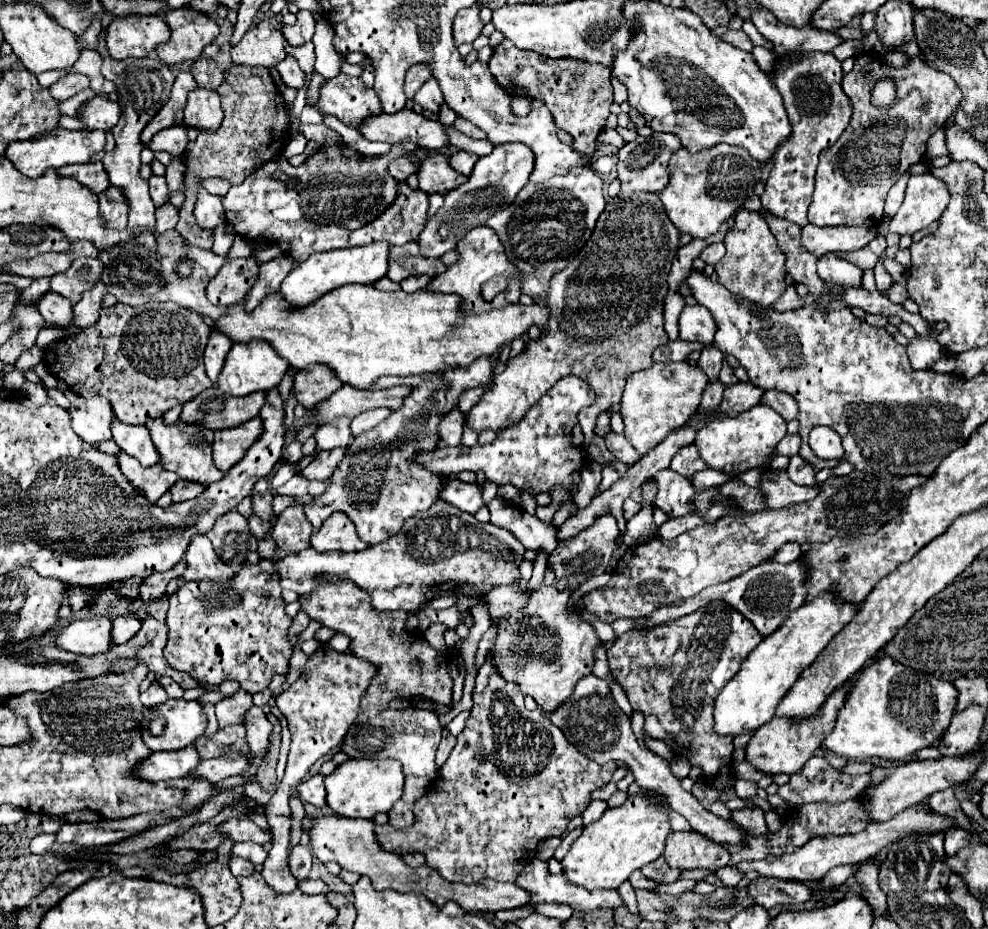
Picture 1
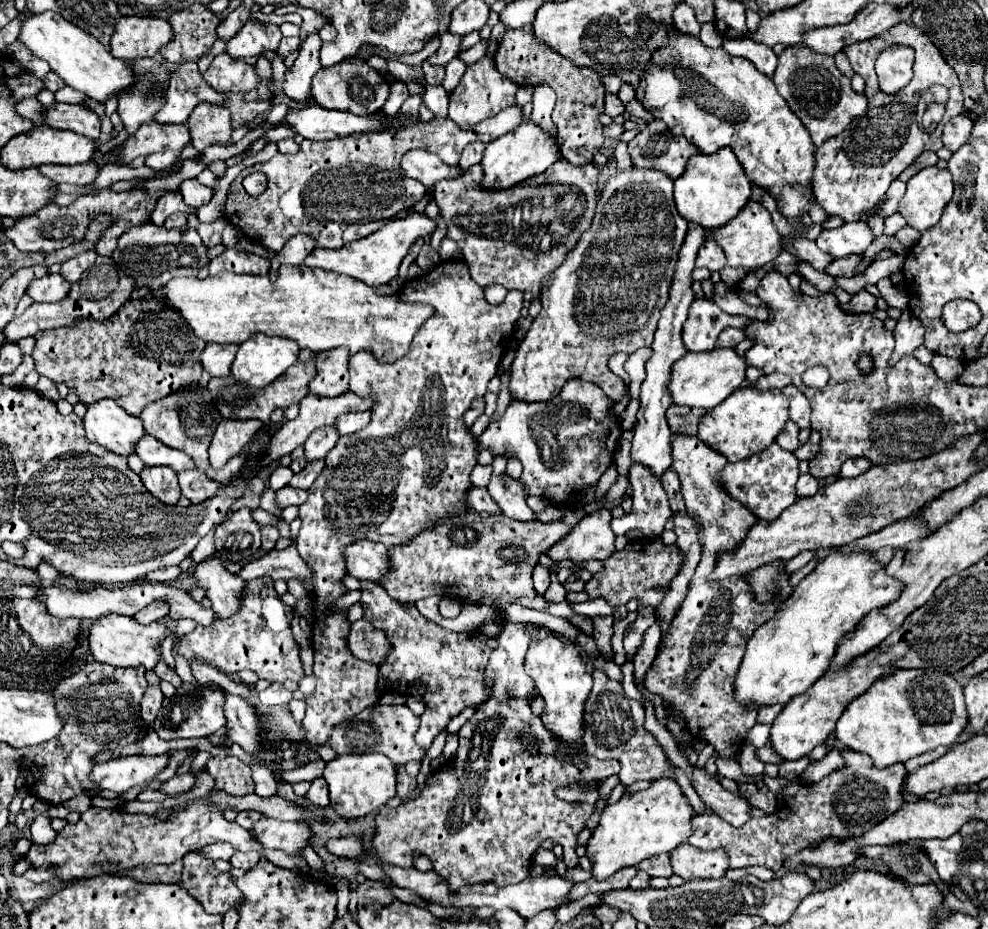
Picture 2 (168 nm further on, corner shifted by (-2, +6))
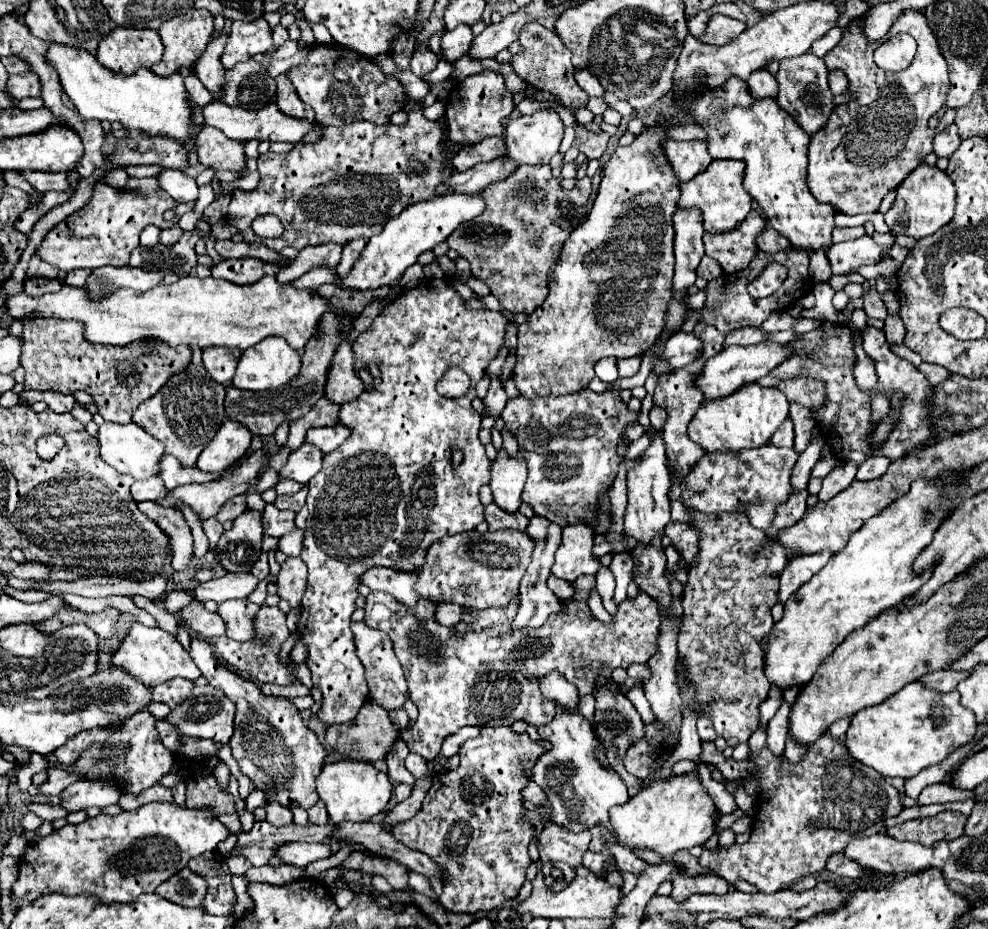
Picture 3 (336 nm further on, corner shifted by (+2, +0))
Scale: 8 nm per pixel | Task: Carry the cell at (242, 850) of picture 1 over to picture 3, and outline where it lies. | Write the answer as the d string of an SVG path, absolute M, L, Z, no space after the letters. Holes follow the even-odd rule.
M149 802L137 810L121 812L117 816L99 814L87 818L81 824L67 824L61 830L53 830L49 836L31 842L19 862L19 878L13 884L13 904L31 902L49 892L63 892L67 896L89 894L97 896L103 904L111 902L131 902L143 892L155 892L155 888L171 878L175 872L183 870L187 862L203 852L213 852L215 846L229 836L229 830L207 812L207 808L189 810L177 806L175 802Z

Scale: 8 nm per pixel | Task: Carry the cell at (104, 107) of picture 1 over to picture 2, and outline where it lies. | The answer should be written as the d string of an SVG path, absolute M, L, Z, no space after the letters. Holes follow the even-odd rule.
M59 104L45 108L45 124L61 130L73 130L97 140L101 132L101 116L87 104Z

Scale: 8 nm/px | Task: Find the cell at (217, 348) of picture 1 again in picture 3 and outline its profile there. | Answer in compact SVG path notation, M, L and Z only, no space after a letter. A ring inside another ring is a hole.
M205 348L203 364L207 372L211 372L213 380L217 380L219 384L227 384L231 382L237 370L239 356L241 356L241 350L237 348Z

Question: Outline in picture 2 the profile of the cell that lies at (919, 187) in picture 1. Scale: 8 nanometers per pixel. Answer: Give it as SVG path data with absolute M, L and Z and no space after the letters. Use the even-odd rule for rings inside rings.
M937 166L923 168L907 180L907 192L899 202L899 214L907 220L909 226L923 232L939 222L941 212L951 196L951 174Z

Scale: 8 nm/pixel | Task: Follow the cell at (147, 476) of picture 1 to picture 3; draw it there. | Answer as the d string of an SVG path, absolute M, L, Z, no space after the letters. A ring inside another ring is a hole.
M141 502L139 510L153 520L161 532L169 538L171 544L171 566L175 572L191 568L193 562L193 536L189 530L189 524L185 522L181 512L167 512L165 508L159 508L155 502Z

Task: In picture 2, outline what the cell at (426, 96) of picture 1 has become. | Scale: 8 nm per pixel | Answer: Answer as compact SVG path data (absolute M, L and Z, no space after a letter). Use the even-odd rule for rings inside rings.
M423 62L423 72L425 72L425 80L431 86L441 86L443 78L445 78L445 68L433 68L429 66L429 62Z

